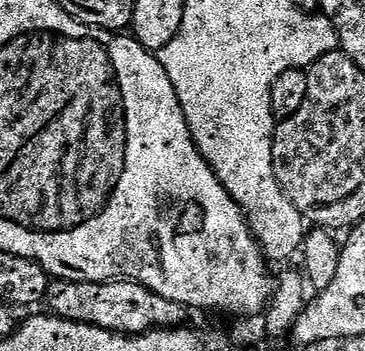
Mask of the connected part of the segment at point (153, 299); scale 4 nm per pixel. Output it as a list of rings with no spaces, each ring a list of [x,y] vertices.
[[[56,277],[49,282],[43,302],[48,303],[47,310],[51,314],[59,315],[62,319],[88,323],[92,327],[119,331],[126,335],[138,335],[153,329],[172,329],[183,324],[180,322],[186,315],[186,309],[182,304],[170,301],[146,289],[140,283],[123,277],[107,281],[83,277]]]

